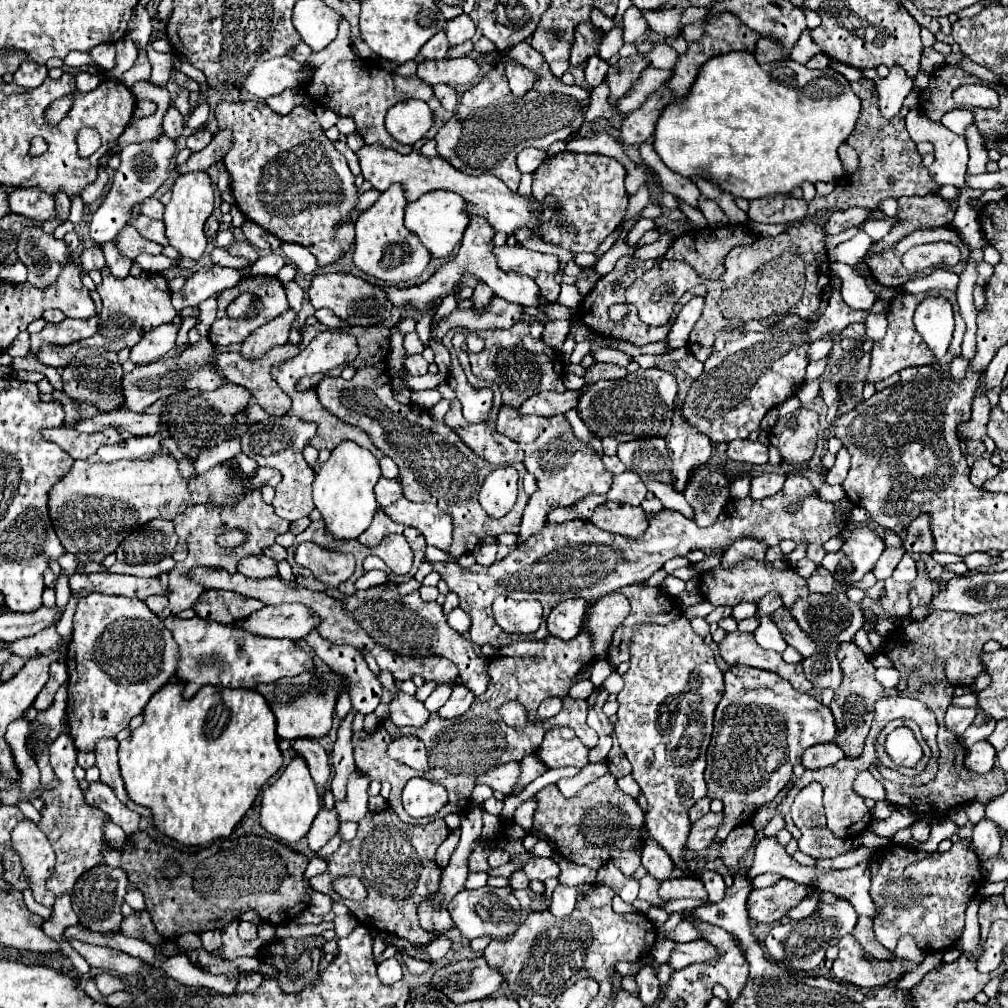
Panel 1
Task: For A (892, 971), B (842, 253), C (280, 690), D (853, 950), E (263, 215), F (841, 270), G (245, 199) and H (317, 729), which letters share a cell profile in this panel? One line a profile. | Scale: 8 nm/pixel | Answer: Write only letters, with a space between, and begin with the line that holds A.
A D
B
C H
E G
F

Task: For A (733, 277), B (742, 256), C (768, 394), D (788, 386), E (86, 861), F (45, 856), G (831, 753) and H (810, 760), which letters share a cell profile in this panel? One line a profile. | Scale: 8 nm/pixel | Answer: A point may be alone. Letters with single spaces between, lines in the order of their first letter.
A B
C D
E
F
G H

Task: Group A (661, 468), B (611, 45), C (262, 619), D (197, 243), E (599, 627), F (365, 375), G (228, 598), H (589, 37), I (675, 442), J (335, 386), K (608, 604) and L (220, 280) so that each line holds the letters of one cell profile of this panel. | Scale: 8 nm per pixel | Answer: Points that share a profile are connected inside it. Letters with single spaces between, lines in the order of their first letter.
A
B
C
D
E K
F J
G
H
I
L

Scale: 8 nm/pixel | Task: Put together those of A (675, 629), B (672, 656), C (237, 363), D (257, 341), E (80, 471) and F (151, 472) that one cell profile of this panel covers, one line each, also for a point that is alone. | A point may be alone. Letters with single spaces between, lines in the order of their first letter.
A B
C
D
E F

